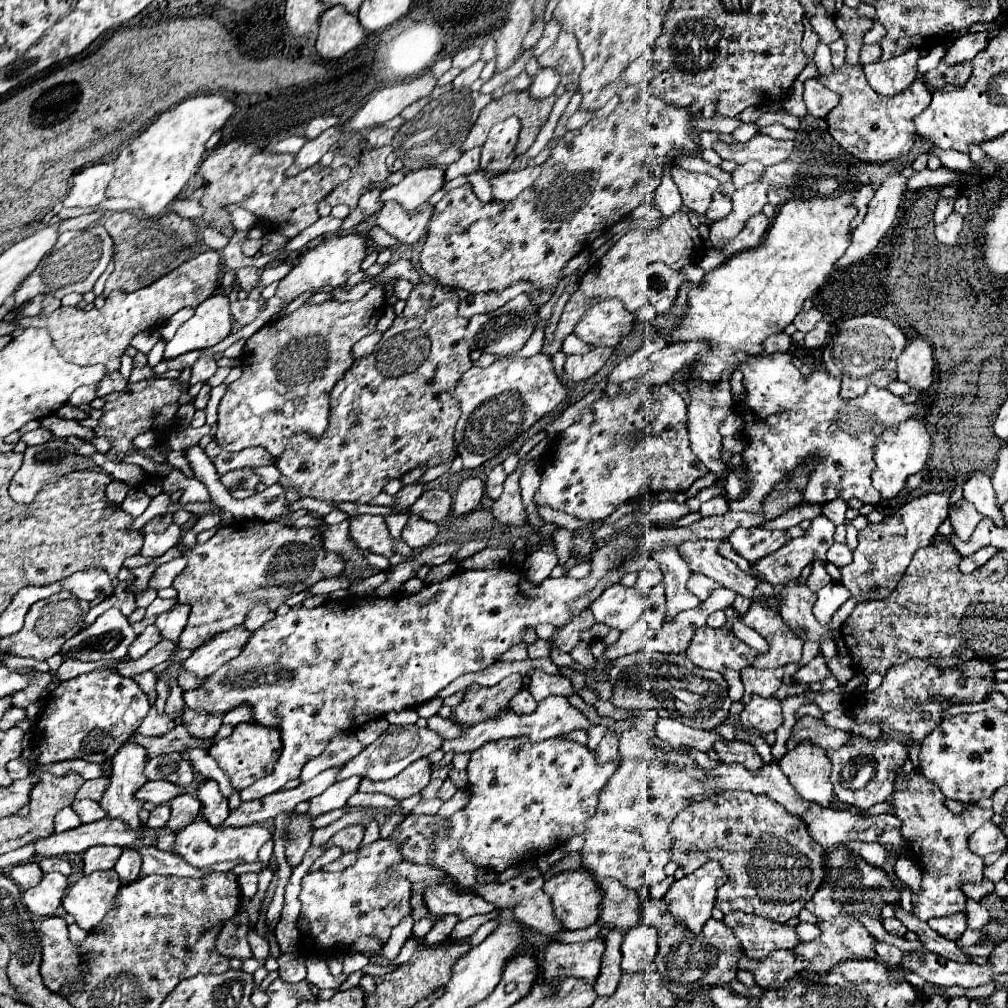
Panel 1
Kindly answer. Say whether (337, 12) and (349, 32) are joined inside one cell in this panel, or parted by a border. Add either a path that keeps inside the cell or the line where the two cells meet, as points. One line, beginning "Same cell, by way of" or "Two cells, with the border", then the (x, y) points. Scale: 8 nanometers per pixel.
Same cell, by way of (339, 27)

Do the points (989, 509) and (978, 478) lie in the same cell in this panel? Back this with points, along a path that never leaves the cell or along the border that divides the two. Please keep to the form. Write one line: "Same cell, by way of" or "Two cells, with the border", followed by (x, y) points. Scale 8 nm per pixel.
Same cell, by way of (989, 500)

